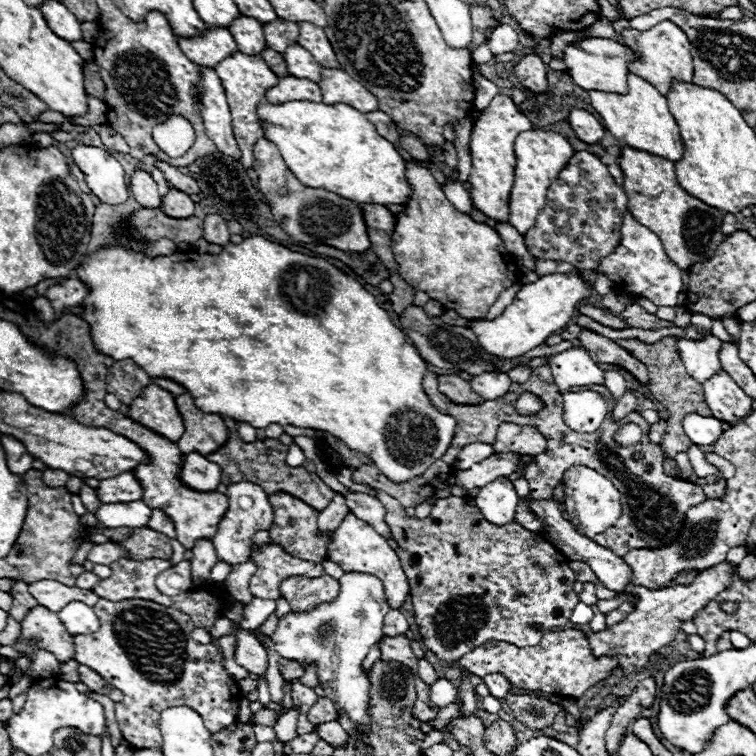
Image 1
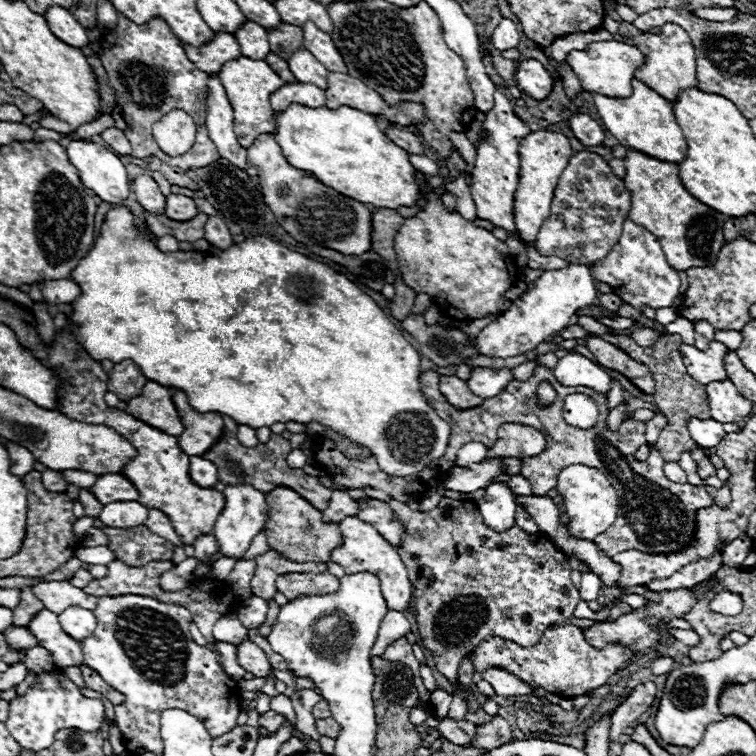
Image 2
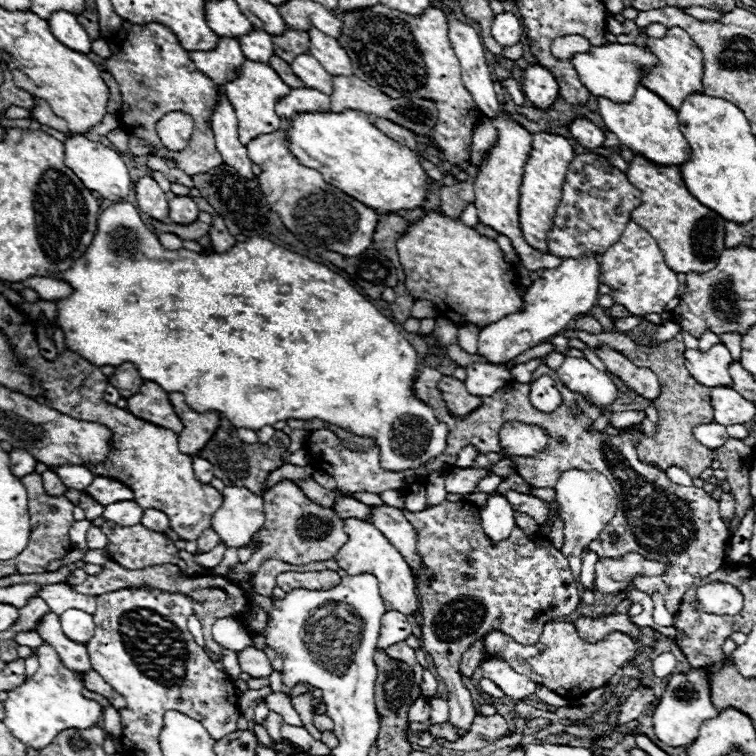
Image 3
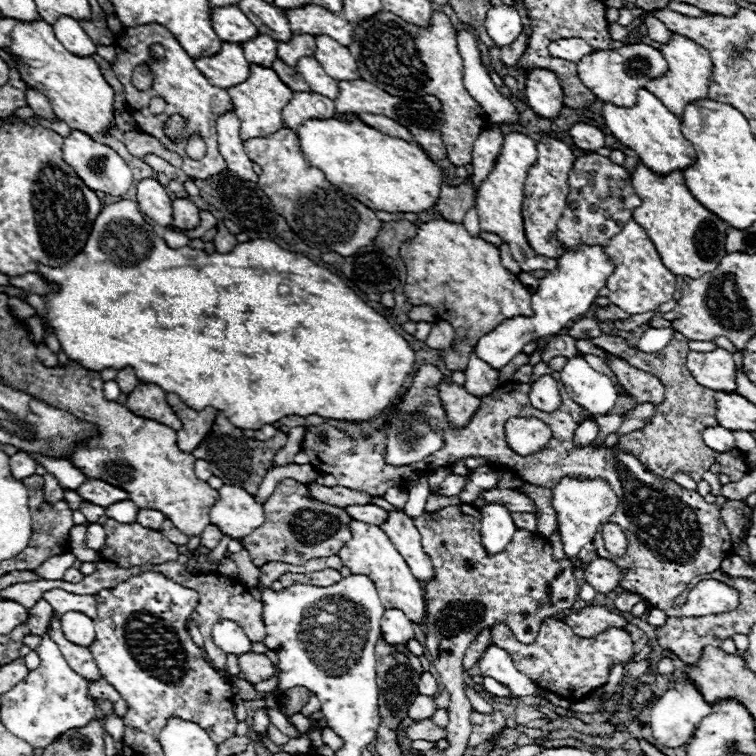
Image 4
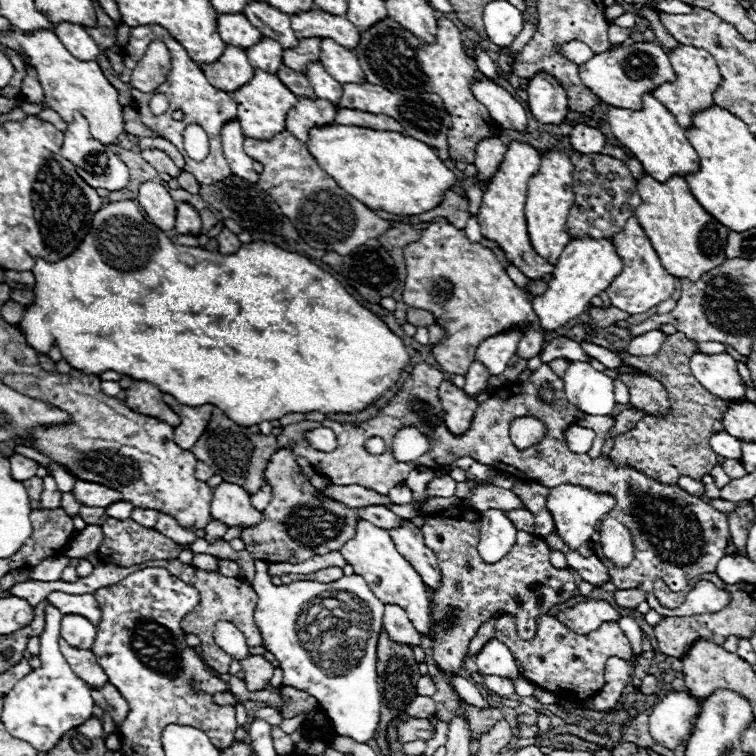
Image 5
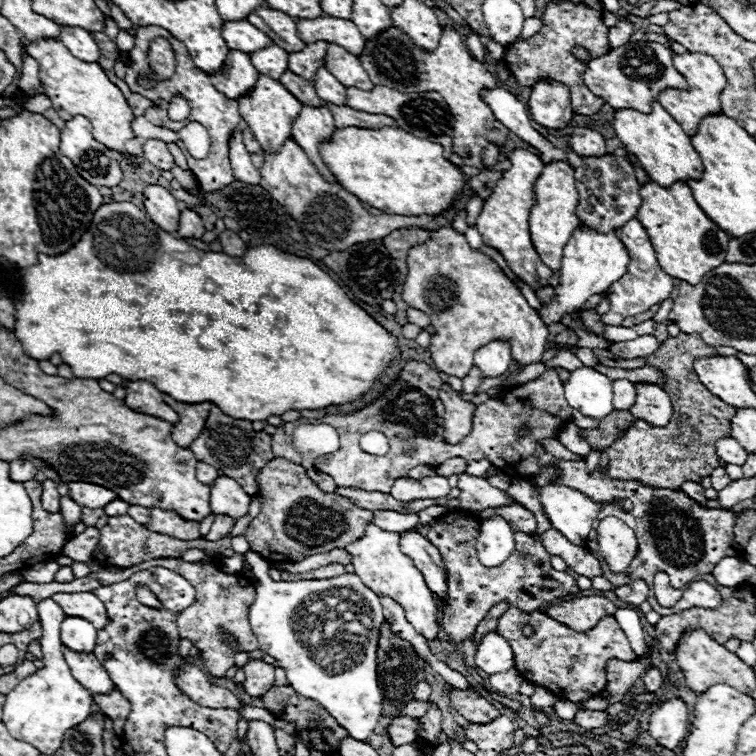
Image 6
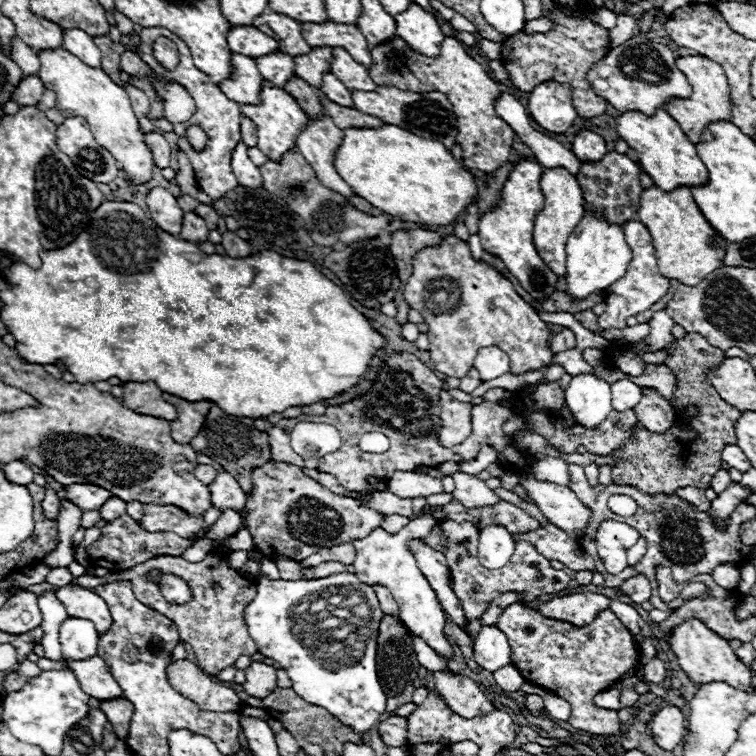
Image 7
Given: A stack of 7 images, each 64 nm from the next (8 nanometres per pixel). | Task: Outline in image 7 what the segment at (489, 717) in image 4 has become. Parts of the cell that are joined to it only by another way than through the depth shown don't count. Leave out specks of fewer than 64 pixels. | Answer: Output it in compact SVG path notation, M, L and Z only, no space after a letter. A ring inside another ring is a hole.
M434 672L436 690L446 698L446 704L460 716L484 716L494 710L494 706L480 692L478 684L460 674Z

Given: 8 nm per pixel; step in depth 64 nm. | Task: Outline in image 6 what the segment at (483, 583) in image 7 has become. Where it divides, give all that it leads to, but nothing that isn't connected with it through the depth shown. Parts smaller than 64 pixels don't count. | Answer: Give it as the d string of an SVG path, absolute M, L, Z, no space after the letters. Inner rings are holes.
M446 512L440 520L426 528L426 538L440 550L446 568L446 602L440 602L440 628L454 644L460 644L474 636L474 630L480 620L486 618L492 606L506 600L514 608L522 608L522 612L542 612L550 606L550 602L572 594L576 580L558 572L550 566L550 556L544 546L534 540L530 534L518 532L516 548L508 560L496 568L486 568L480 564L476 554L480 520L470 512Z

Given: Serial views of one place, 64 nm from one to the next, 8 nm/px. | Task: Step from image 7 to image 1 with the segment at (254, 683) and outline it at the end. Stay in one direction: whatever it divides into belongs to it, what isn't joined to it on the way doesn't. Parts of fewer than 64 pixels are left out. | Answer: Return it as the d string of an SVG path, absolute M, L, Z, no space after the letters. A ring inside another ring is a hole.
M240 628L236 632L236 664L240 664L242 668L246 668L252 674L262 676L268 668L268 654L266 648L260 644L260 640L250 632Z

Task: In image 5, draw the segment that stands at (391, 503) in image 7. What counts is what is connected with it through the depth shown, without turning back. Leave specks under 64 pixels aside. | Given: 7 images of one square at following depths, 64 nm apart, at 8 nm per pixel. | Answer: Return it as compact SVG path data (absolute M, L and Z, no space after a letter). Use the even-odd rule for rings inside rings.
M328 486L324 490L318 490L322 496L328 496L330 500L340 500L340 504L348 504L350 508L362 508L362 506L376 506L376 504L390 504L388 496L380 496L372 490L350 486L350 488L336 488Z

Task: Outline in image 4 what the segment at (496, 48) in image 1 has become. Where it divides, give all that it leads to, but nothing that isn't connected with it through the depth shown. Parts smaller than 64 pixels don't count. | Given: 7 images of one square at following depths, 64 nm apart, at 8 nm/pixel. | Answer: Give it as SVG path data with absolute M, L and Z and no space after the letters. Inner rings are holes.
M502 4L498 8L490 8L488 10L486 30L488 30L488 36L498 46L506 46L506 44L512 44L520 36L522 18L518 16L518 12L512 6Z

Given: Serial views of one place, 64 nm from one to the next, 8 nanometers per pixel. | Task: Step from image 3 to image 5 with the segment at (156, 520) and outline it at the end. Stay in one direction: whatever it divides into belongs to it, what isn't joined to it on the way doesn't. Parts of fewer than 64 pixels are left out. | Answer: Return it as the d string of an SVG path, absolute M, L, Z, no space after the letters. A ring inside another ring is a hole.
M134 508L134 510L132 510L132 516L130 516L130 518L132 518L134 522L138 522L138 524L146 526L146 528L154 528L154 524L156 524L158 516L160 516L160 512L156 512L156 510L144 510L144 508Z

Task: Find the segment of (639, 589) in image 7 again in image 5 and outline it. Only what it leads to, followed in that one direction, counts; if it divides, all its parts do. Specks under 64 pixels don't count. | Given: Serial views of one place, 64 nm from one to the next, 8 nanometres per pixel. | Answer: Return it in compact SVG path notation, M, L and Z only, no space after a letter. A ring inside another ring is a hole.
M632 588L632 590L616 590L614 596L616 596L616 604L622 606L622 608L628 608L628 610L634 610L640 602L646 600L644 592L638 590L638 588Z

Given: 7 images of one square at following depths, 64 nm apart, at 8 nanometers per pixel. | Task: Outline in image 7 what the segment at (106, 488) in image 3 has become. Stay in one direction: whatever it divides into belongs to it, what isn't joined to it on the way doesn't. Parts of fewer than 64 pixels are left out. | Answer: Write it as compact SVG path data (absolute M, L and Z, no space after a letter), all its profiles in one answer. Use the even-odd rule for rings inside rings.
M70 484L66 486L66 498L82 510L98 510L112 494L94 484Z

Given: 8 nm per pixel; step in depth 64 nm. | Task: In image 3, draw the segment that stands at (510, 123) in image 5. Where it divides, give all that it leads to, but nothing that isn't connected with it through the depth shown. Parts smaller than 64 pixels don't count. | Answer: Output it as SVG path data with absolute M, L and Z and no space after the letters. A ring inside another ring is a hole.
M446 14L446 20L448 20L448 40L452 40L452 48L462 64L464 86L468 86L468 92L472 92L480 112L492 118L496 116L500 104L492 88L492 78L484 58L484 44L480 40L480 34L458 16Z

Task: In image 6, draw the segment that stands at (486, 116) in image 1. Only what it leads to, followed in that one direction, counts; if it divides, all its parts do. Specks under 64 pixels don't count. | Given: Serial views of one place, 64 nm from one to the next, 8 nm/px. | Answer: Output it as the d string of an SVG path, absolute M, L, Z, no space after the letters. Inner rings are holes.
M526 148L512 150L508 154L508 160L512 162L512 166L510 166L510 170L502 172L502 178L492 188L492 192L486 198L482 212L476 220L476 226L482 234L482 240L488 246L494 246L504 256L504 260L508 262L512 272L516 276L520 276L526 284L530 284L532 290L536 290L540 286L548 286L548 278L554 274L554 270L548 268L536 254L536 250L532 246L532 238L530 238L530 228L528 228L530 226L528 212L530 212L530 206L534 204L532 184L540 176L544 164L542 164L540 156L528 152Z

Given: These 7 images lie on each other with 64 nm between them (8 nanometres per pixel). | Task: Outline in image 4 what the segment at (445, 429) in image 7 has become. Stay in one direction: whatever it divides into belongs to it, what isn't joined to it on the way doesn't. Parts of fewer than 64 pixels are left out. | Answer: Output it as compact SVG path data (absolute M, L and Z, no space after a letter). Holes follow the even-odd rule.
M444 378L438 384L438 396L444 404L448 420L454 426L466 426L468 420L474 416L474 412L480 408L480 398L468 394L464 386L452 382L450 378Z

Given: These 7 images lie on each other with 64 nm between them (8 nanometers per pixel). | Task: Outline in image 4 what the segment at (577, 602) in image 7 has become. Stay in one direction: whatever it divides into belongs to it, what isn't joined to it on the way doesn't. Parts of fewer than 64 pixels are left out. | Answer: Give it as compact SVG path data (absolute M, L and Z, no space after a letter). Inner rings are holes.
M602 606L582 608L580 612L574 612L568 618L564 618L564 622L568 626L572 626L572 630L578 636L584 636L584 638L598 636L600 632L604 632L604 628L612 628L612 626L626 628L626 624L628 624L628 620L624 616L614 614Z

